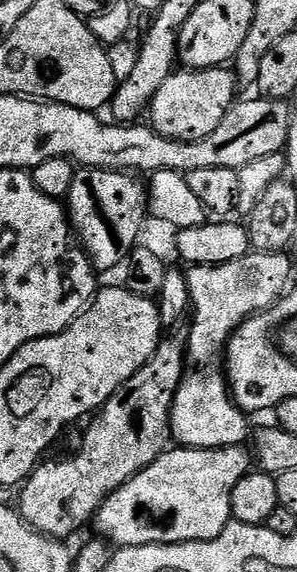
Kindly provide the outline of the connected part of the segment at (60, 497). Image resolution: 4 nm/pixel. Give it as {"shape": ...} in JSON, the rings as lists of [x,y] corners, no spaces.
{"shape":[[[184,334],[162,338],[157,351],[136,373],[105,402],[104,407],[96,412],[93,424],[85,431],[85,440],[81,448],[70,459],[57,459],[54,463],[42,462],[37,470],[25,480],[19,491],[19,510],[22,519],[43,535],[52,535],[55,539],[68,540],[68,535],[76,533],[80,527],[94,522],[97,511],[106,498],[115,493],[131,477],[135,477],[147,465],[151,465],[164,451],[171,447],[171,428],[169,418],[179,389],[185,376],[185,356],[187,339]]]}

